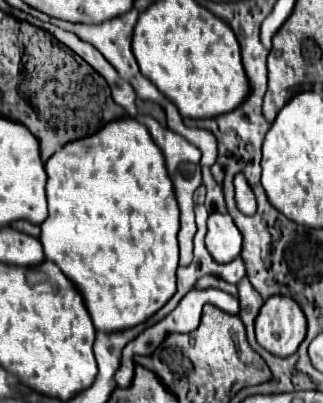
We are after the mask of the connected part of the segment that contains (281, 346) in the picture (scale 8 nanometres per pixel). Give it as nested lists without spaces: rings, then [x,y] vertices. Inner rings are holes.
[[[270,296],[256,316],[256,340],[274,356],[290,356],[306,336],[306,316],[296,300]]]

